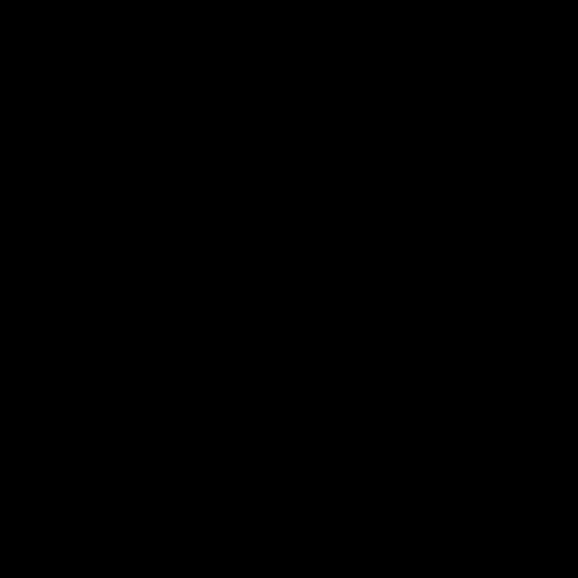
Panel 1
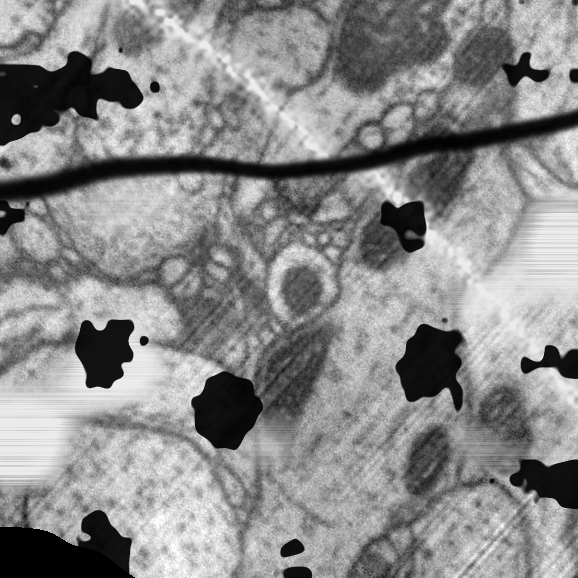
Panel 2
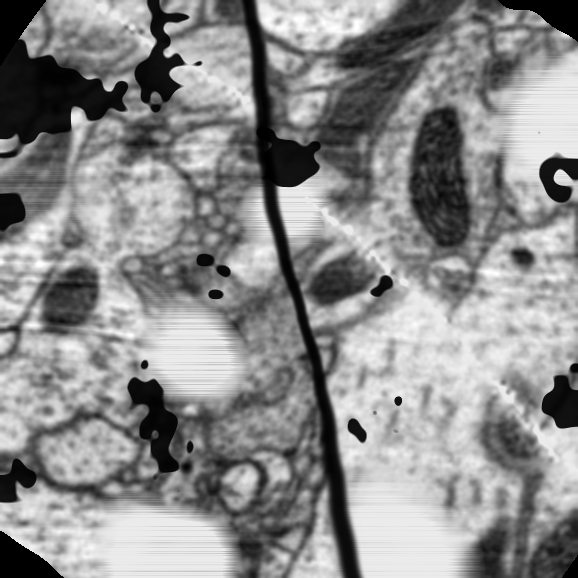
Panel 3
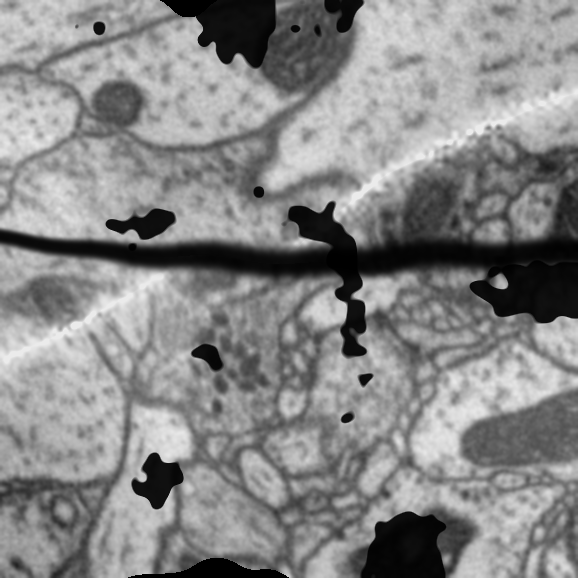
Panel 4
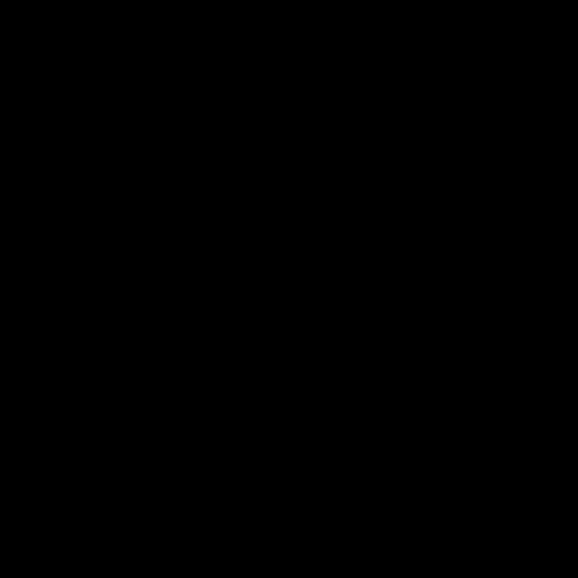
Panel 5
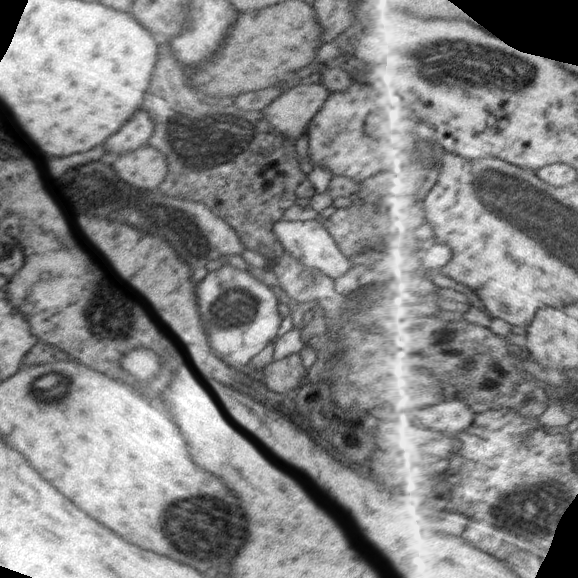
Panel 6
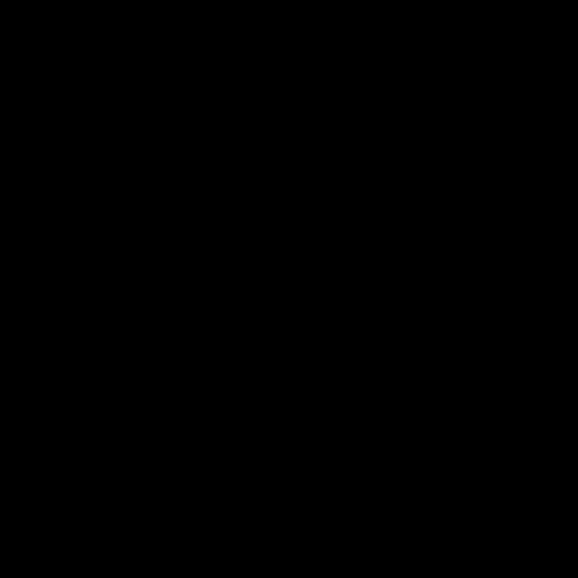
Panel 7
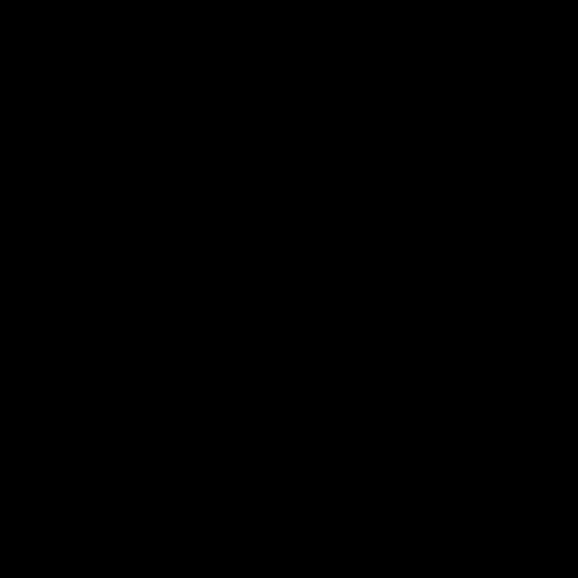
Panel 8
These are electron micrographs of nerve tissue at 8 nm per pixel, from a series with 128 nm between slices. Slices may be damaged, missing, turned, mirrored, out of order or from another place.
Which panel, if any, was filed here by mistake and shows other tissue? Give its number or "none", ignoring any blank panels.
none

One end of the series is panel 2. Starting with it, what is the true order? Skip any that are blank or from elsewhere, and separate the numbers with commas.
2, 4, 6, 3

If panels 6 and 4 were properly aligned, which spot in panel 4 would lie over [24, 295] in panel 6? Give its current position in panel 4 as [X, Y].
[32, 172]

